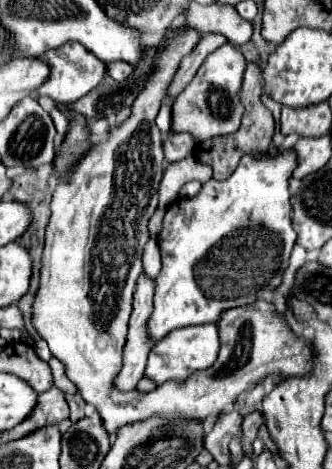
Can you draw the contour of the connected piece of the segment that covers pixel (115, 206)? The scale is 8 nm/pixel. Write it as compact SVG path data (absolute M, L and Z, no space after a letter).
M195 29L185 31L167 31L157 57L155 57L155 73L147 81L143 93L133 103L131 117L111 131L111 137L105 143L93 147L93 153L85 155L85 161L77 165L77 173L73 173L73 181L69 185L57 185L51 201L51 219L45 231L45 249L41 259L41 279L39 291L33 301L33 327L47 341L51 353L65 363L67 377L79 387L81 397L87 403L93 403L103 419L105 429L113 435L121 425L143 421L153 415L161 417L193 417L205 419L209 415L223 413L229 405L237 401L237 397L251 385L263 381L267 375L275 375L275 383L285 377L309 375L313 353L311 345L305 339L297 339L291 329L285 325L283 315L275 311L273 303L255 301L253 305L233 307L221 313L217 327L221 339L221 351L217 361L203 371L189 375L185 381L165 381L151 393L127 391L121 393L113 389L111 381L121 369L121 351L127 337L127 323L131 315L131 297L135 291L135 281L141 267L143 247L149 241L147 221L157 209L159 201L159 183L163 179L163 143L161 131L155 125L155 115L163 103L165 89L177 71L181 57L193 51L199 35Z

